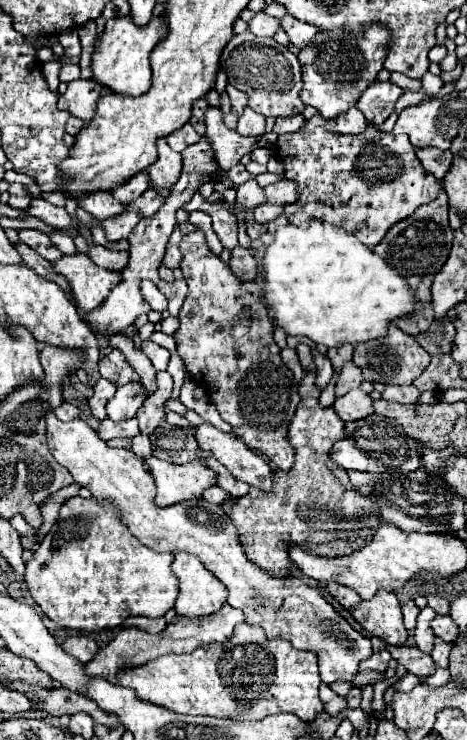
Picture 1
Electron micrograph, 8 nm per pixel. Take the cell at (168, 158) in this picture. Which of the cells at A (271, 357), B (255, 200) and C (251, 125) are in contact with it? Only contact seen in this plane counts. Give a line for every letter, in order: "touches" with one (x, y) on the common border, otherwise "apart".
A: apart
B: apart
C: apart

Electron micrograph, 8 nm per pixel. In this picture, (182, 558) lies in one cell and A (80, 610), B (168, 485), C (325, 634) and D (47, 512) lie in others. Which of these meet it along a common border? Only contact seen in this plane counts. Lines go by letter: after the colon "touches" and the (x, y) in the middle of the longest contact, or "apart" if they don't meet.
A: touches (176, 579)
B: apart
C: touches (207, 569)
D: apart

